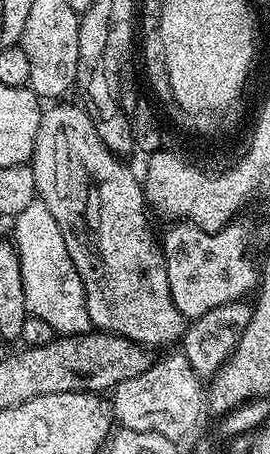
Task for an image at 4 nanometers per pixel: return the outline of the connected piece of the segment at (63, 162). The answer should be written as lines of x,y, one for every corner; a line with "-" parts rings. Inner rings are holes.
54,103
54,105
45,110
40,123
40,131
36,135
36,147
32,158
32,168
34,178
36,179
36,187
38,188
37,196
46,204
48,211
52,211
52,215
56,219
57,225
60,227
60,235
64,235
64,244
68,246
68,255
72,255
72,263
76,263
76,271
80,275
80,283
84,283
84,295
86,296
86,306
88,307
88,315
91,324
101,332
116,333
122,337
128,338
140,345
147,347
155,347
154,345
174,344
181,340
181,336
185,333
186,319
182,316
182,312
176,307
176,303
172,303
172,295
168,287
168,271
166,270
166,260
162,254
162,247
159,238
154,237
154,233
150,230
150,221
146,218
148,214
148,206
146,204
146,194
144,192
143,182
125,165
123,158
119,154
111,151
104,143
104,139
100,137
96,131
96,127
92,123
89,112
85,108
77,109
74,105
62,105
66,103

